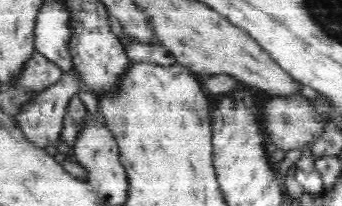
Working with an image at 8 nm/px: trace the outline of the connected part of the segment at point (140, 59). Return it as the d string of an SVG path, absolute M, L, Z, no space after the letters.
M114 16L109 17L112 24L112 30L116 32L117 38L124 43L125 54L135 63L156 63L156 64L172 64L177 63L176 58L162 44L146 44L144 42L136 42L136 40L128 40L124 36L124 28Z

